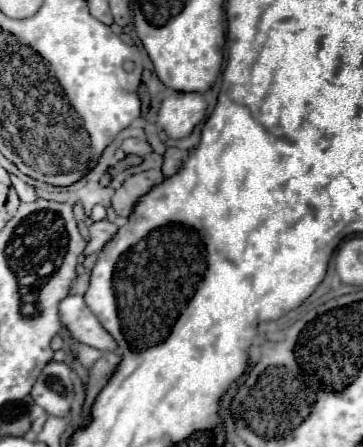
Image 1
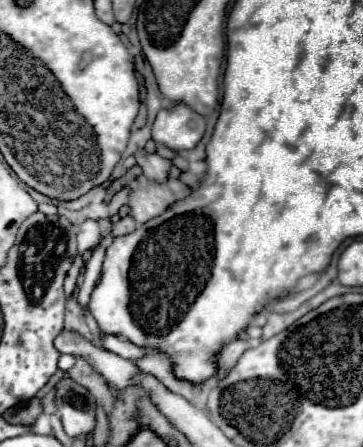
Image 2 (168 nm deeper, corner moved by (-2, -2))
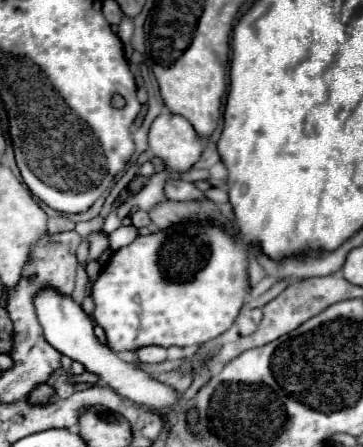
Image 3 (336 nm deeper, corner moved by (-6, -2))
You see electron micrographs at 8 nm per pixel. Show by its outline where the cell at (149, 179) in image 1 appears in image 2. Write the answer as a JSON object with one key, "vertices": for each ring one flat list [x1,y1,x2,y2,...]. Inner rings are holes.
{"vertices":[[169,179,167,183,147,183,145,187,137,187,131,191,129,207,131,215,137,223,147,223,149,219,161,215,175,201,185,199,191,193,191,187,181,183,179,179]]}

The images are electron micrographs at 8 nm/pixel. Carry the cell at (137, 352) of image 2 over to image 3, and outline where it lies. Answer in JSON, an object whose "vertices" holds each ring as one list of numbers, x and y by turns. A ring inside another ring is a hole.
{"vertices":[[139,347,133,353,139,363,161,363,167,359,167,351,163,347]]}

